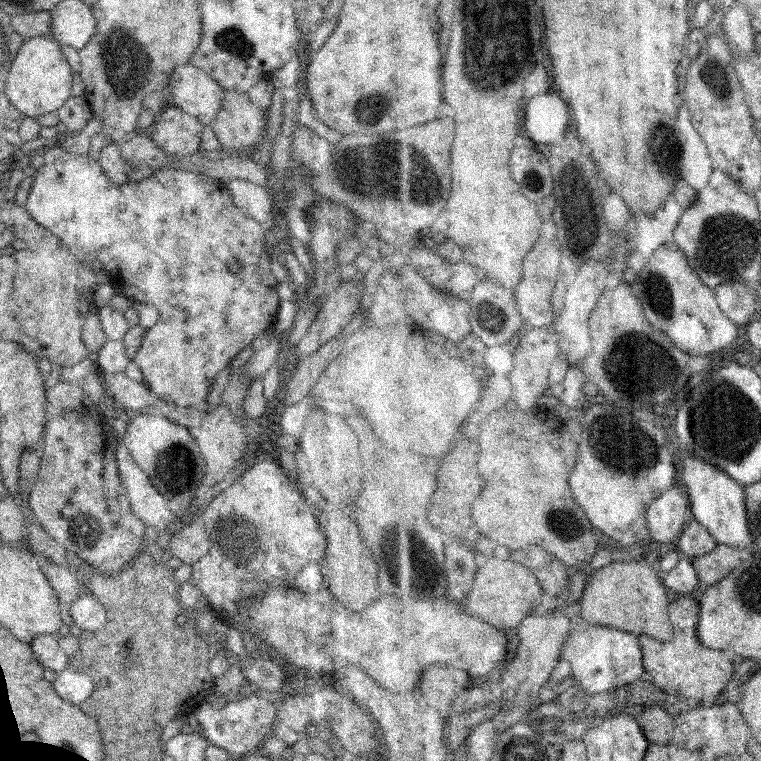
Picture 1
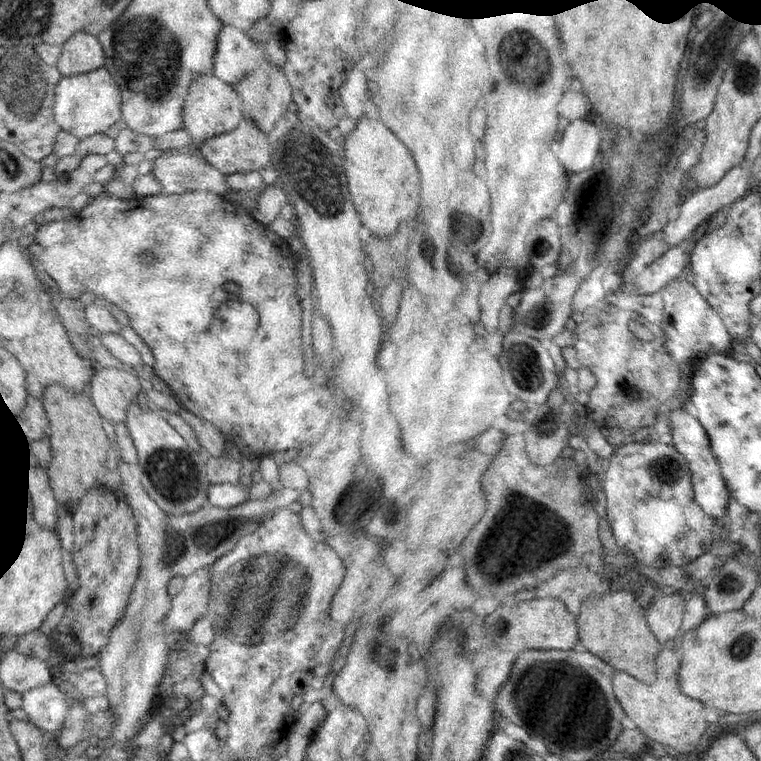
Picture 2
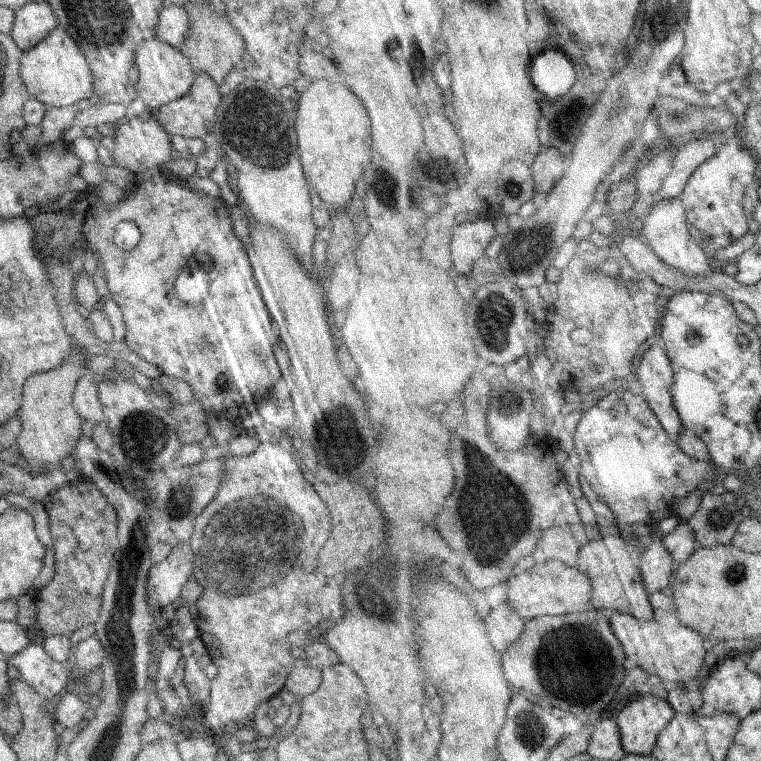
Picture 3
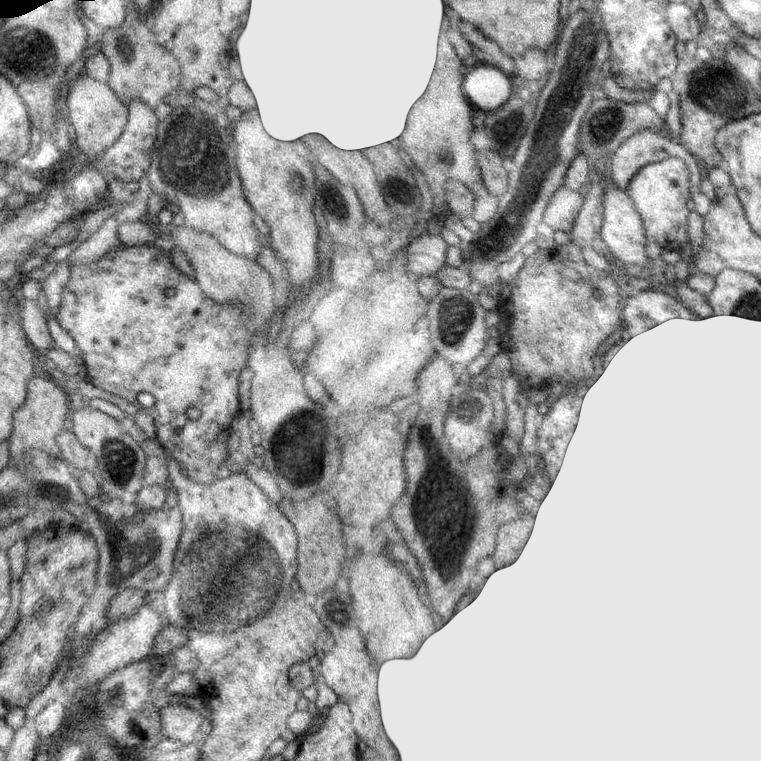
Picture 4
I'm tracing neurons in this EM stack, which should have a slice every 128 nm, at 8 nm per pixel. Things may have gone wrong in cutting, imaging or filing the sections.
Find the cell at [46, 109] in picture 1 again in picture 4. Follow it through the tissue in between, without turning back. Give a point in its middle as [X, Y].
[0, 127]

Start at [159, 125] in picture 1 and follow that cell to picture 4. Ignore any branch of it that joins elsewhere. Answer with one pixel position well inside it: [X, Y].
[129, 159]

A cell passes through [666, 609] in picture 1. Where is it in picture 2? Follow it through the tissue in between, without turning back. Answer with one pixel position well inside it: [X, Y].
[617, 630]

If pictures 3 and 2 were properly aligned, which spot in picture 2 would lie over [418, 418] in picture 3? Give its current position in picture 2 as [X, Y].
[451, 452]

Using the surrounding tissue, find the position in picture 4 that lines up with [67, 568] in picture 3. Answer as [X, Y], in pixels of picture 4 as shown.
[32, 623]

